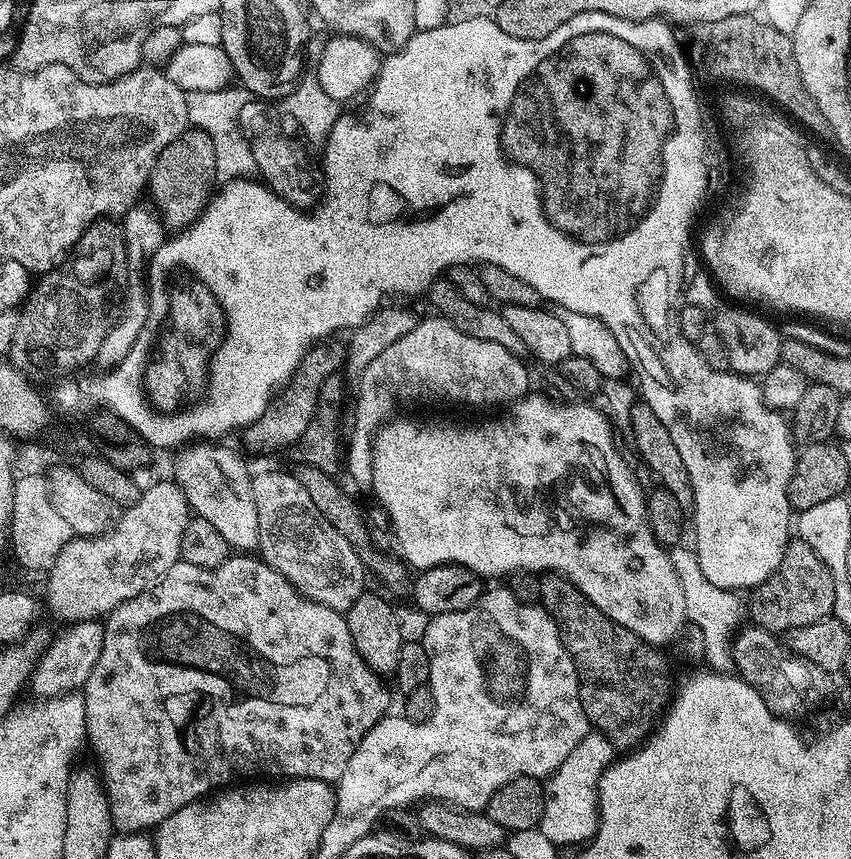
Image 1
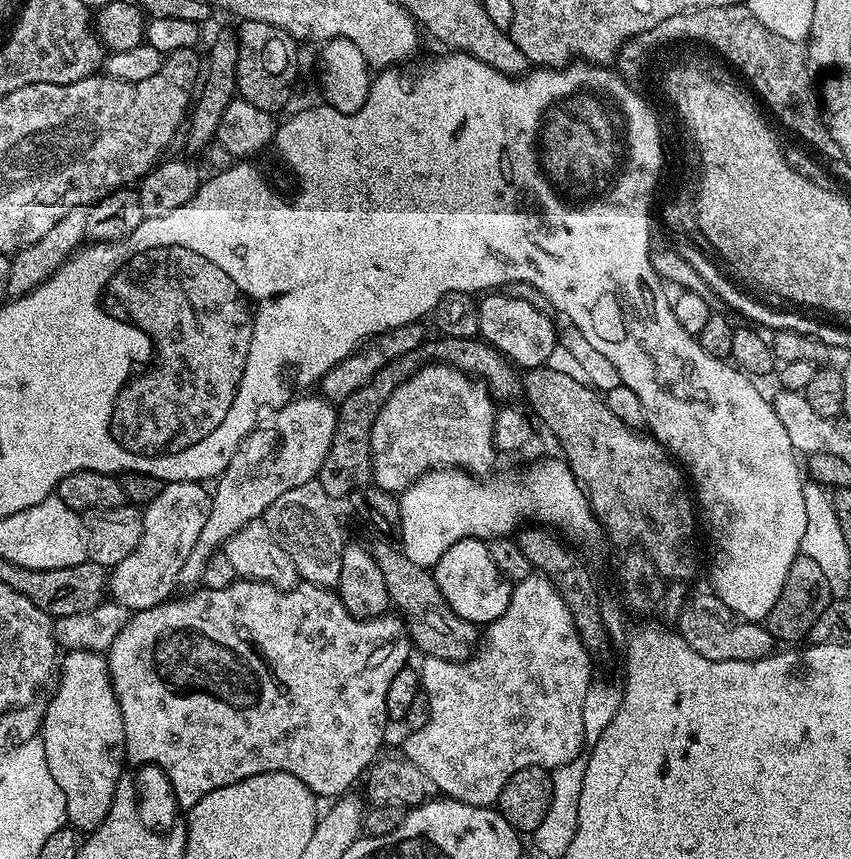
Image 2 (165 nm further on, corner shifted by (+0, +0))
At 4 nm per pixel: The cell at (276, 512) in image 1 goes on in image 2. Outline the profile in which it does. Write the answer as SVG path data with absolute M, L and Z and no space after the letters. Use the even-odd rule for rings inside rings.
M318 482L294 486L294 490L286 490L278 502L271 504L266 513L266 523L277 544L290 554L301 581L317 584L319 588L335 589L344 565L346 537L332 504L333 497L328 496Z

